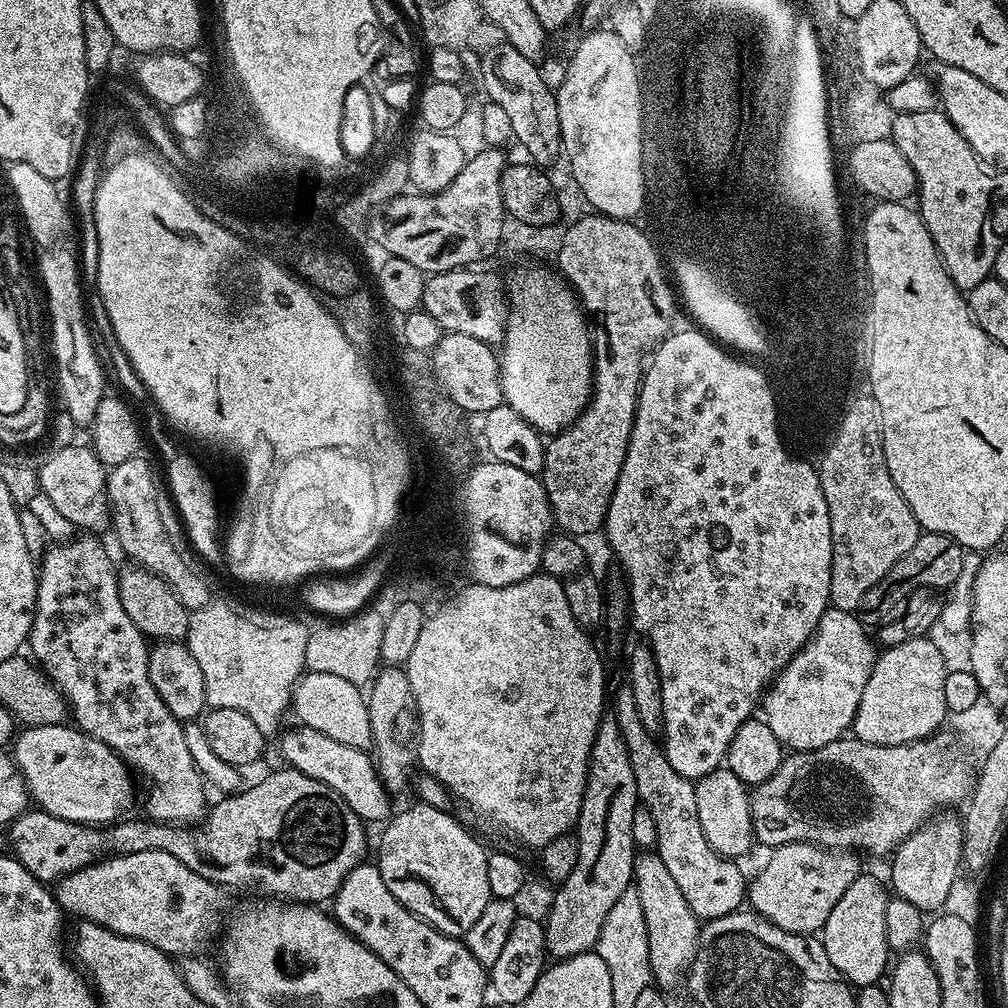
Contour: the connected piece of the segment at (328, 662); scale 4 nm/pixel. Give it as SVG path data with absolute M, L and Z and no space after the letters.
M363 610L352 616L324 622L321 628L313 627L306 642L305 669L322 674L335 674L361 686L371 685L377 671L382 648L385 613Z

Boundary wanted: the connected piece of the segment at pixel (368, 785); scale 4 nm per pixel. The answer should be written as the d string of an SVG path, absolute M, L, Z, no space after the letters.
M295 727L279 737L280 752L284 755L283 763L306 774L306 778L314 778L330 786L330 790L337 792L346 802L346 806L350 806L350 810L354 810L354 814L358 814L361 820L387 821L393 811L392 804L388 801L390 793L380 780L373 757L363 748L345 746L343 742L337 742L334 738L326 738L322 730Z

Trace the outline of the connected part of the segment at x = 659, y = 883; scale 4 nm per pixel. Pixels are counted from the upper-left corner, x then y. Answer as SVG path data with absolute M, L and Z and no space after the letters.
M644 850L637 855L632 867L632 884L638 894L638 902L642 902L655 987L661 990L676 988L679 984L681 987L685 983L686 973L696 962L696 953L700 951L701 921L694 910L690 910L686 898L682 898L678 882L674 882L670 870L666 870L666 862L662 862L655 851Z

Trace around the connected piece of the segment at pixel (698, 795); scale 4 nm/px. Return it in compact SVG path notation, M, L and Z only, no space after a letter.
M721 766L706 774L702 779L695 781L696 789L694 790L694 802L698 802L698 818L702 822L702 834L706 834L706 842L720 856L729 858L741 858L754 845L754 833L752 831L752 814L750 811L750 788L749 785L743 784L726 766Z

